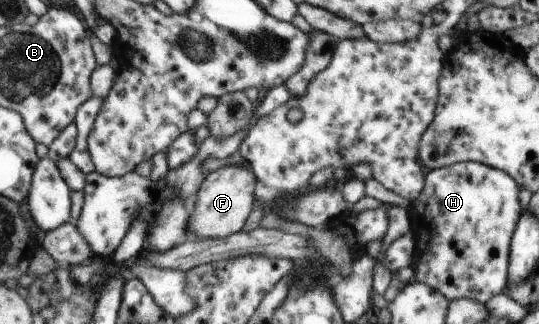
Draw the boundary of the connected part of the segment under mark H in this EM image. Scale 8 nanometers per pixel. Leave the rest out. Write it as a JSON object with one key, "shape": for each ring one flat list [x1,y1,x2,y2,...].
{"shape":[[460,161,426,171,424,189,410,207,410,229,414,232,417,245,410,266,415,272,414,280,432,286,449,301,469,298,486,304,494,296,502,294,509,284,510,241,523,211,518,201,519,190,514,179,506,172,479,161]]}

